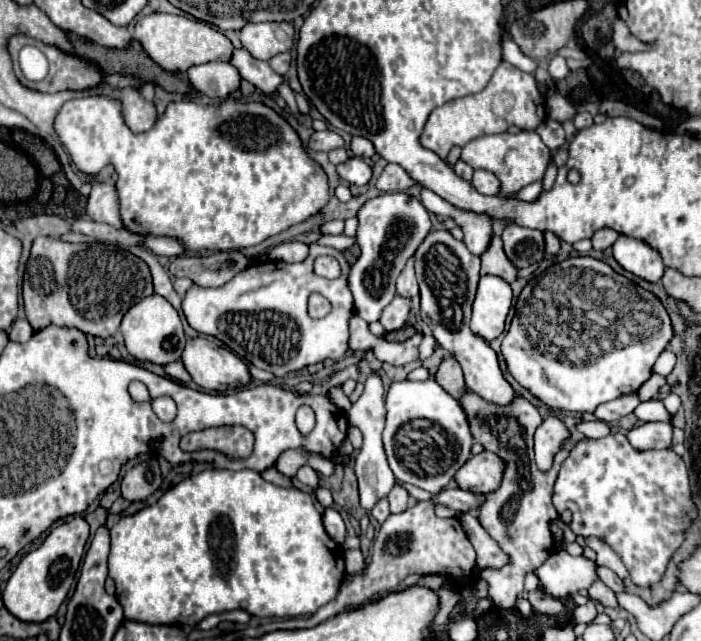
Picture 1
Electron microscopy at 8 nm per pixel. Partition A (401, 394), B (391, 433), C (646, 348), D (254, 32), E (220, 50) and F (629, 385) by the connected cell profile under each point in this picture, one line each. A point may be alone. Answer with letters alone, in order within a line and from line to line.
A B
C F
D
E

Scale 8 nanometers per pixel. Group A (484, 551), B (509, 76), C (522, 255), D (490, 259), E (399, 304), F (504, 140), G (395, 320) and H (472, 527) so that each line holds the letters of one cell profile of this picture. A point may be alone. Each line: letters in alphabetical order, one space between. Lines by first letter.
A H
B
C
D
E G
F

